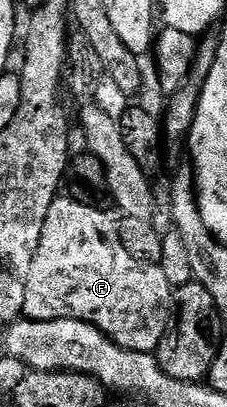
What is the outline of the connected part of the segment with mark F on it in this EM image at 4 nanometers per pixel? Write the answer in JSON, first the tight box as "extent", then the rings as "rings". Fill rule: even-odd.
{"extent":[23,198,173,353],"rings":[[[56,198],[53,206],[49,206],[49,214],[45,214],[45,226],[41,230],[41,242],[37,242],[37,254],[33,254],[33,270],[29,270],[29,282],[25,286],[23,316],[28,320],[84,320],[86,324],[100,328],[112,342],[125,350],[154,353],[163,341],[168,323],[173,316],[173,289],[158,264],[137,262],[129,255],[129,250],[125,250],[125,246],[121,246],[116,221],[114,219],[111,221],[106,216],[107,214],[104,209],[85,206],[70,198]]]}

